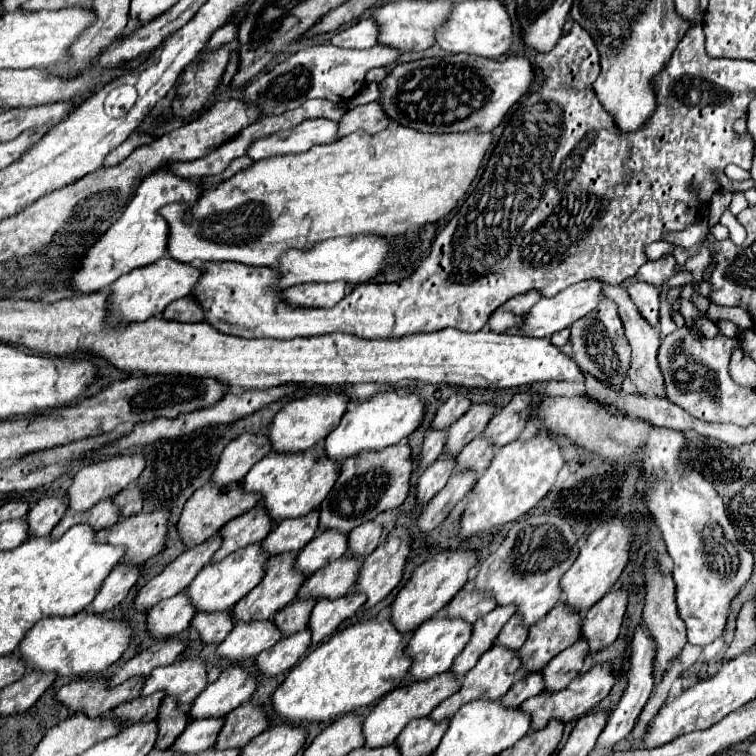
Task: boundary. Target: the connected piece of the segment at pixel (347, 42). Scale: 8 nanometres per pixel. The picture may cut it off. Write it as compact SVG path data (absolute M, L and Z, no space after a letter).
M371 18L359 20L347 30L335 34L331 44L341 48L373 48L377 44L377 24Z

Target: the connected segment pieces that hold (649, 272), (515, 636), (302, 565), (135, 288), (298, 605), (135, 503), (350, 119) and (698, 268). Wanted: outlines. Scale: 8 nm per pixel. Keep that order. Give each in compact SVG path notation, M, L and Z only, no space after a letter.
M669 254L669 256L663 256L663 258L655 260L655 262L647 262L645 266L641 266L637 276L627 278L625 282L621 282L621 286L629 288L629 282L649 282L653 286L661 286L663 282L667 282L677 272L675 268L677 268L677 262Z
M515 614L497 636L497 646L509 646L511 650L519 650L527 638L527 628L521 624L521 618Z
M323 530L317 532L315 538L299 550L295 558L295 566L301 574L313 574L319 568L327 566L329 562L335 562L341 558L347 550L347 536L337 532L337 530Z
M163 256L153 266L143 266L141 270L131 270L129 274L121 276L117 282L113 282L111 292L111 316L121 322L141 322L151 316L161 316L165 306L169 306L173 300L185 298L193 292L195 282L199 282L201 270L173 260L171 256Z
M295 600L295 602L287 604L283 610L279 610L279 612L275 614L273 624L283 632L283 636L297 634L297 632L305 630L313 606L315 606L315 602L301 602L301 600Z
M135 486L121 490L121 492L113 498L113 502L117 504L117 508L119 508L119 512L121 512L121 518L125 518L125 516L129 516L129 514L137 514L137 512L141 512L141 508L143 508L143 496L141 496L139 488L135 488Z
M369 102L365 106L357 106L349 110L341 120L339 120L339 134L347 136L359 128L363 128L369 134L377 134L395 122L391 118L385 118L385 112L381 110L381 102Z
M705 240L705 242L703 242L703 248L699 250L699 254L696 254L693 258L689 258L687 264L685 264L685 268L695 274L693 284L699 284L699 282L701 282L701 278L703 278L703 268L705 268L707 264L710 264L710 262L710 250L707 248L707 240Z

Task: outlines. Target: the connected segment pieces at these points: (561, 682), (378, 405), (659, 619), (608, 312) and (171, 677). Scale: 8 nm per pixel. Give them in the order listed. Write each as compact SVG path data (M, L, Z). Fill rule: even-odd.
M581 640L565 648L563 652L559 652L541 672L543 682L545 682L545 692L563 690L577 676L587 656L589 656L589 648Z
M379 392L371 400L357 404L353 410L347 410L343 414L339 426L325 438L327 458L343 462L345 458L357 456L365 450L383 450L387 446L399 444L419 426L423 412L425 404L417 394L399 396L397 392Z
M647 554L643 562L643 578L645 578L645 608L643 608L643 622L651 630L655 642L657 642L657 656L655 656L655 682L659 682L661 674L667 670L669 662L677 658L683 650L683 644L687 642L685 636L685 624L681 622L677 614L677 602L675 602L675 584L671 574L665 574L661 564L653 554Z
M603 296L595 310L591 310L587 316L571 324L571 346L573 346L573 352L571 352L573 362L581 370L595 376L597 380L605 384L615 384L613 378L627 378L631 350L629 350L629 340L625 338L623 322L617 314L617 304L613 300Z
M201 658L177 660L169 666L155 668L151 676L145 680L139 696L149 696L155 692L175 694L181 706L191 706L197 694L207 686L207 672Z

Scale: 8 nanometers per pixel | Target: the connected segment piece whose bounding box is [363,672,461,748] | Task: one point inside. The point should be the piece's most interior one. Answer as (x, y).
(416, 699)

